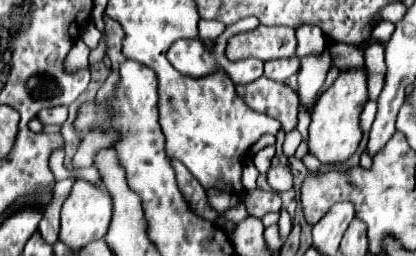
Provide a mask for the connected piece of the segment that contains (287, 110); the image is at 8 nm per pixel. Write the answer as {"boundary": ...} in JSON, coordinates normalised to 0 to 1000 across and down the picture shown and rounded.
{"boundary":[[[625,297],[606,328],[567,328],[567,367],[615,438],[635,438],[678,484],[683,516],[712,500],[716,375],[692,328]]]}

